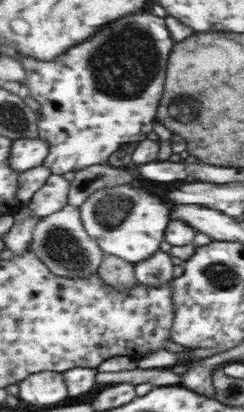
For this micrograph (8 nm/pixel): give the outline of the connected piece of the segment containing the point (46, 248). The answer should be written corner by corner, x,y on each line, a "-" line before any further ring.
67,204
61,211
42,218
36,225
31,247
55,275
67,279
87,279
97,275
104,262
103,249
87,233
79,208
74,205

